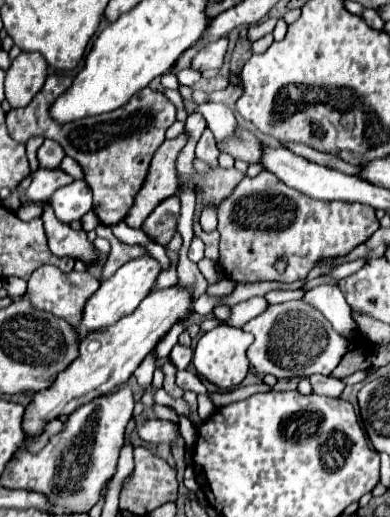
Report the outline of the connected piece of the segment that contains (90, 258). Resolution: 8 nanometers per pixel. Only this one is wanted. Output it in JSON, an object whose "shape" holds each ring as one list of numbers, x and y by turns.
{"shape":[[44,203,42,223,48,237,48,247,58,257,72,257,82,263,96,265,96,249,92,241,88,241,86,231,74,231,70,225,56,219,52,207]]}

